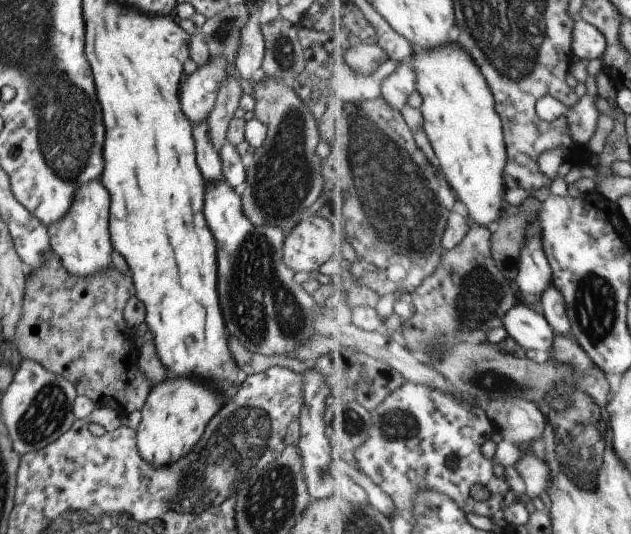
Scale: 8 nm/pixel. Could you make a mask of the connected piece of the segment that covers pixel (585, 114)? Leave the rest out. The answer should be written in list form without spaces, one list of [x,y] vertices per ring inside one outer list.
[[[600,93],[596,97],[586,94],[580,103],[574,107],[569,107],[567,110],[574,140],[580,142],[580,144],[591,145],[592,138],[598,130],[598,118],[600,118],[600,112],[596,108],[598,96],[600,96]]]

